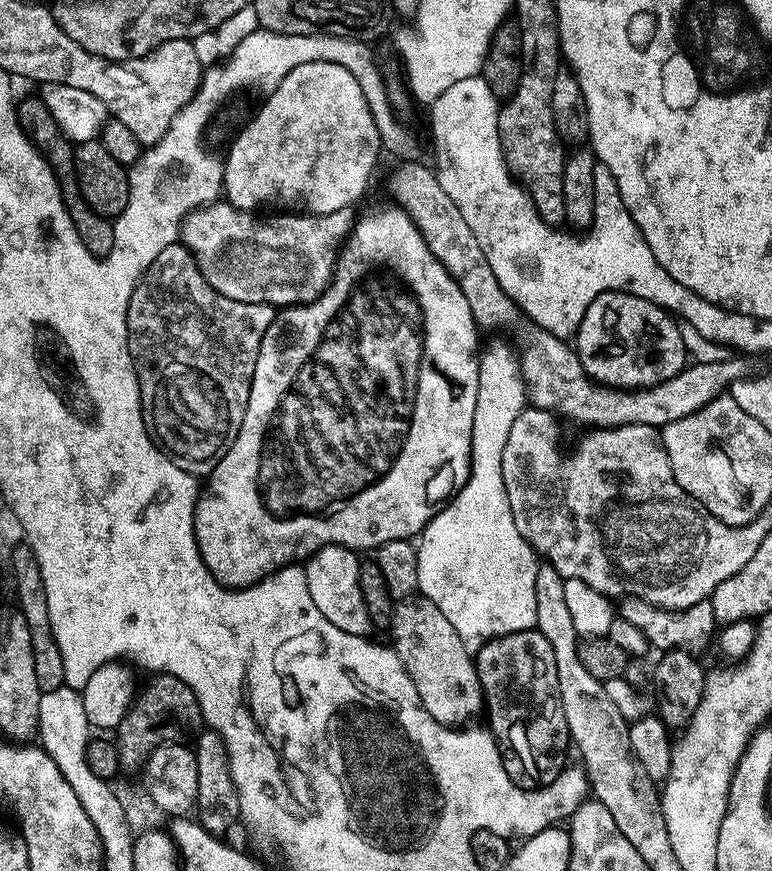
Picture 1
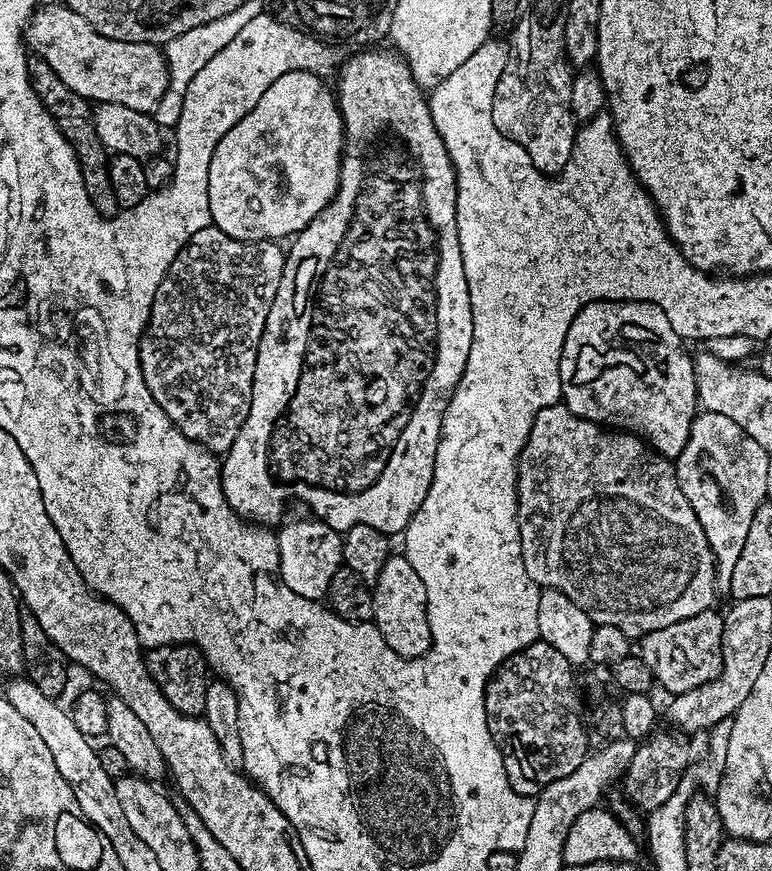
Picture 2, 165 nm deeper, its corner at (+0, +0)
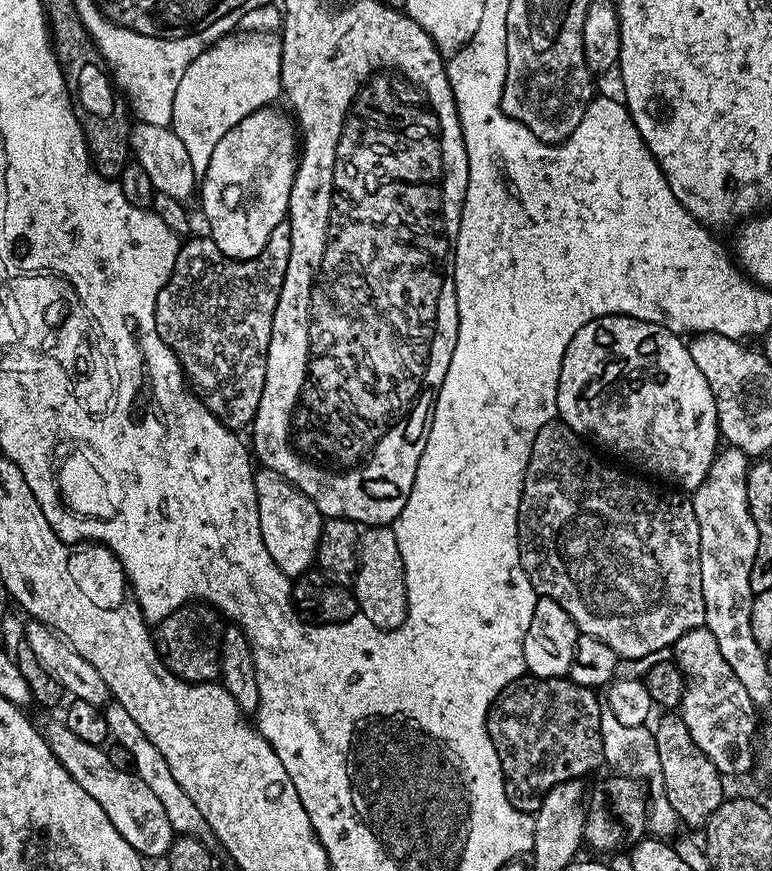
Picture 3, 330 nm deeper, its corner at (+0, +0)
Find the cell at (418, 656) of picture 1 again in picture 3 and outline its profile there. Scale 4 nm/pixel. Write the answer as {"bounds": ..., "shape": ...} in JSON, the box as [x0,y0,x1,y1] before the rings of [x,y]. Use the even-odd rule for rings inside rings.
{"bounds":[356,526,408,628],"shape":[[[368,526],[360,533],[356,579],[356,606],[359,615],[370,618],[379,628],[397,628],[408,617],[408,595],[402,554],[391,526]]]}

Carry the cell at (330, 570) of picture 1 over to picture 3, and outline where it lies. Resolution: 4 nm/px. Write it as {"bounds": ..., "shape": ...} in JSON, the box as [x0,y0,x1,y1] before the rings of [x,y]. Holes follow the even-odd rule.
{"bounds":[254,470,325,578],"shape":[[[260,470],[255,473],[254,479],[262,542],[266,542],[266,550],[270,550],[270,558],[274,558],[277,572],[285,578],[298,577],[313,567],[325,517],[321,516],[316,503],[305,492],[277,472]]]}

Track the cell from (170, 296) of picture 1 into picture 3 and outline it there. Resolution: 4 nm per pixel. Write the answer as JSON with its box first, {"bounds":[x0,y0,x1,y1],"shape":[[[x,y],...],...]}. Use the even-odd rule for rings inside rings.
{"bounds":[156,222,292,429],"shape":[[[288,222],[279,224],[274,234],[270,234],[262,254],[252,260],[231,260],[222,254],[222,250],[218,250],[216,243],[207,235],[195,236],[181,243],[174,270],[158,294],[156,329],[162,342],[166,342],[166,346],[170,346],[178,358],[187,383],[200,397],[200,401],[227,428],[247,429],[256,416],[258,402],[262,398],[262,386],[266,382],[266,354],[270,346],[274,310],[278,306],[282,282],[286,278],[292,226]]]}

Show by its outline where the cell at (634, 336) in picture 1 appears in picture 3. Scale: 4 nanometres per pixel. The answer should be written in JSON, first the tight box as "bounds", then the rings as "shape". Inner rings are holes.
{"bounds":[556,314,722,490],"shape":[[[609,314],[587,320],[566,346],[556,411],[563,424],[585,441],[601,444],[620,456],[645,460],[660,471],[661,481],[669,480],[664,482],[680,490],[695,490],[708,477],[722,437],[710,382],[690,358],[688,344],[680,340],[683,339],[668,328],[633,316]]]}

